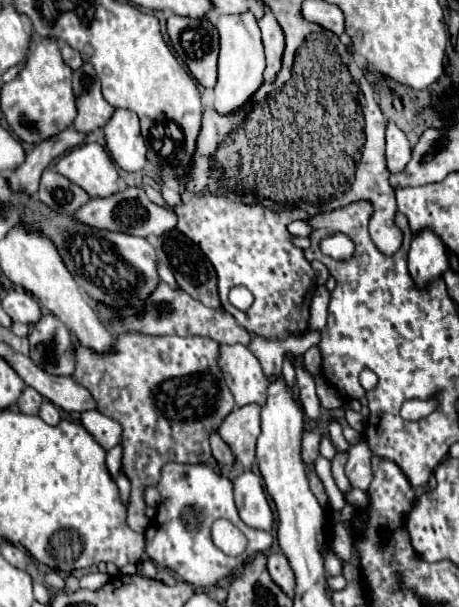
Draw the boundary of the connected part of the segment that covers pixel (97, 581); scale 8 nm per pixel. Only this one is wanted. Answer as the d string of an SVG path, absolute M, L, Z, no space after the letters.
M101 572L85 574L85 576L79 578L79 586L87 588L87 590L99 590L101 586L105 586L107 580L109 580L109 574L101 574Z

